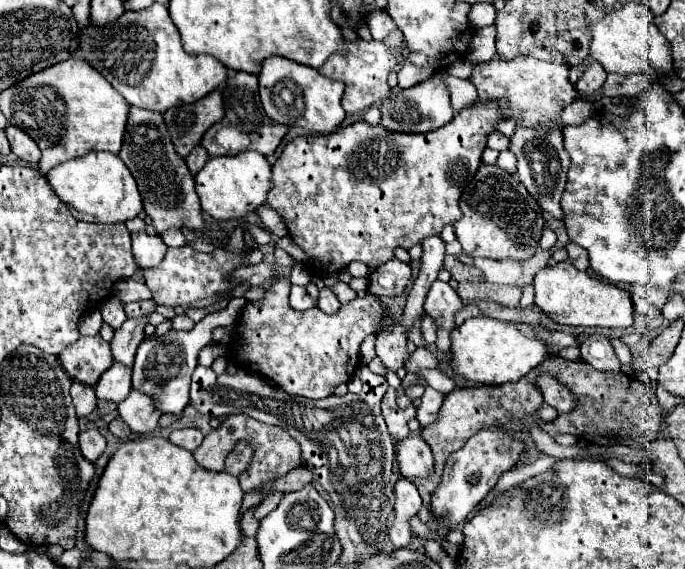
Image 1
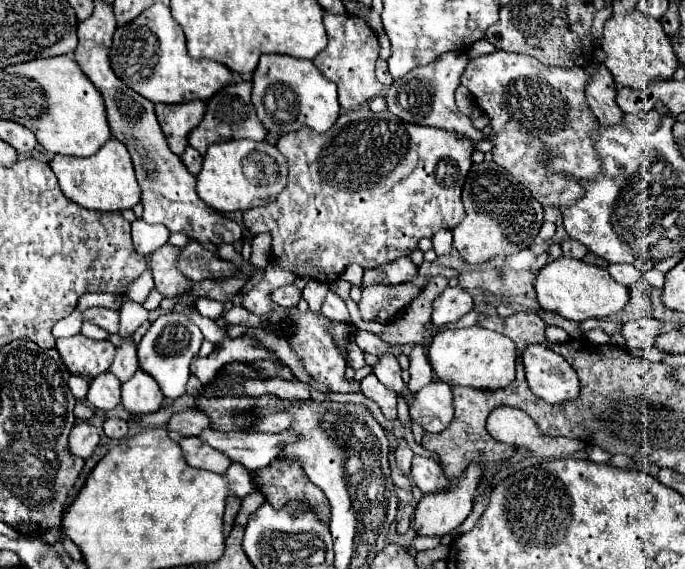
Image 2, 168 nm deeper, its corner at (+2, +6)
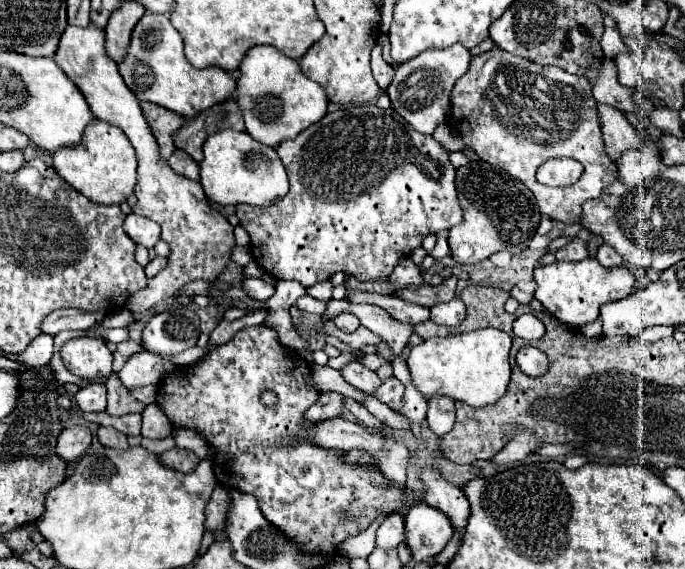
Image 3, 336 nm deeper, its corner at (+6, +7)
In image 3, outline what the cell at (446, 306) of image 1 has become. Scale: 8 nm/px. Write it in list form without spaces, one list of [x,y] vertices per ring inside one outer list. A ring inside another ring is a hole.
[[[456,296],[450,302],[440,302],[430,308],[430,320],[436,324],[444,326],[456,326],[466,318],[466,306],[464,302]]]

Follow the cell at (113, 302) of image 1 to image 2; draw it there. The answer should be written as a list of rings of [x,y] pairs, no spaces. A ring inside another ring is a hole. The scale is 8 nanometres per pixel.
[[[90,307],[84,311],[84,321],[94,323],[108,333],[118,333],[118,311],[114,309],[104,309],[104,307]]]

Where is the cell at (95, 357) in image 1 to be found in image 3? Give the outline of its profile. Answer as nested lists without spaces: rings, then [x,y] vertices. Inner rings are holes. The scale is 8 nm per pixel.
[[[74,338],[60,348],[64,366],[86,380],[102,380],[112,372],[112,354],[102,340]]]

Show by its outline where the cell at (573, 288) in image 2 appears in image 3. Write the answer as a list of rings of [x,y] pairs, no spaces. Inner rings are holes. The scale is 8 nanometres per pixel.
[[[586,258],[582,262],[554,262],[548,266],[538,266],[534,270],[534,280],[538,284],[534,292],[536,300],[542,302],[542,306],[560,322],[578,328],[594,322],[600,314],[602,304],[630,296],[636,284],[636,278],[624,266],[604,268],[596,258]]]

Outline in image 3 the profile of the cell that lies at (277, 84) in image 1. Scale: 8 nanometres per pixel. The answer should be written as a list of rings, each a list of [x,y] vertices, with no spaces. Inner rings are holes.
[[[254,46],[240,64],[240,80],[236,88],[236,102],[242,110],[246,132],[266,146],[278,146],[282,140],[296,138],[308,126],[320,122],[328,110],[326,90],[302,74],[300,64],[288,58],[274,46]]]

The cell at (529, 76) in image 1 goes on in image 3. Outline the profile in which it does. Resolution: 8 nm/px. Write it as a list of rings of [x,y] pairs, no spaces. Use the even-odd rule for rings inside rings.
[[[494,46],[490,52],[474,56],[468,72],[454,84],[452,90],[452,112],[448,124],[462,134],[464,142],[476,150],[476,154],[502,170],[506,170],[512,178],[524,182],[536,196],[536,204],[542,214],[552,220],[574,224],[582,216],[582,202],[590,198],[598,198],[604,186],[614,182],[616,164],[606,156],[602,132],[598,124],[596,100],[590,90],[590,82],[584,76],[568,74],[558,66],[540,66],[526,58],[514,56],[510,52]],[[550,158],[574,158],[584,166],[584,174],[580,180],[566,188],[550,188],[542,186],[536,180],[536,170]]]

